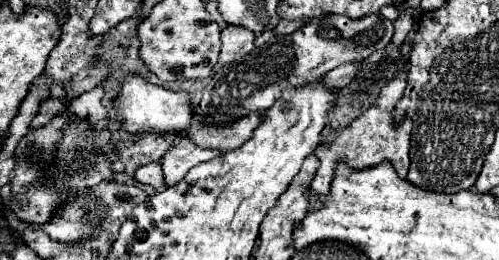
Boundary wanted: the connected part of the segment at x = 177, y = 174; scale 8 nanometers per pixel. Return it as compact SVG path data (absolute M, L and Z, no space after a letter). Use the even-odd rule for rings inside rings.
M177 138L169 152L161 158L161 168L167 186L175 186L197 164L217 156L217 150L205 150L195 146L189 138Z

